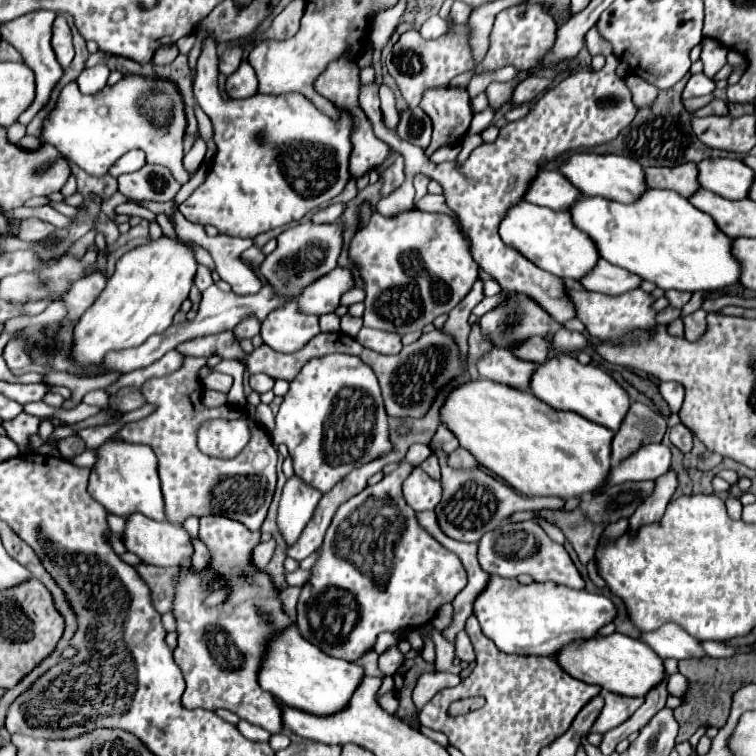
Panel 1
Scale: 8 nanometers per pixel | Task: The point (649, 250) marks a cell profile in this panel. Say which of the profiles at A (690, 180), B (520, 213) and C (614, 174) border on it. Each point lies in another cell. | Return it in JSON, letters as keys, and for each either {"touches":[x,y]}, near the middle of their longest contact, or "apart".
{"A":{"touches":[671,190]},"B":{"touches":[585,232]},"C":{"touches":[614,200]}}

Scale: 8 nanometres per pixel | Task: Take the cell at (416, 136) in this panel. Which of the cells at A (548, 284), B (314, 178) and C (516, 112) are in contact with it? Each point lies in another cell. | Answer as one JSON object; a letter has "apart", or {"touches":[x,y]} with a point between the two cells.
{"A":{"touches":[408,141]},"B":"apart","C":"apart"}

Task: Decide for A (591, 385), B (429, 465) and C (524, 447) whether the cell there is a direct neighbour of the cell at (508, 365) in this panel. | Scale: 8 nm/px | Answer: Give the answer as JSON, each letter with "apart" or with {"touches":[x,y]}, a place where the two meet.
{"A":{"touches":[532,376]},"B":"apart","C":{"touches":[504,384]}}

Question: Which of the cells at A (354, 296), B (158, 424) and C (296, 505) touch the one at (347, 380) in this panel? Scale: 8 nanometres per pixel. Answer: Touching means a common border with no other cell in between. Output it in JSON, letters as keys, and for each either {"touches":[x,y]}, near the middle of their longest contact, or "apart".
{"A":"apart","B":{"touches":[271,440]},"C":{"touches":[309,483]}}

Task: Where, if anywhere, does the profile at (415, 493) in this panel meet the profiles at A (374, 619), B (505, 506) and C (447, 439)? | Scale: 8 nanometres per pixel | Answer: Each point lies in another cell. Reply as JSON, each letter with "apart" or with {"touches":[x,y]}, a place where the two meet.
{"A":{"touches":[403,493]},"B":{"touches":[442,494]},"C":"apart"}

